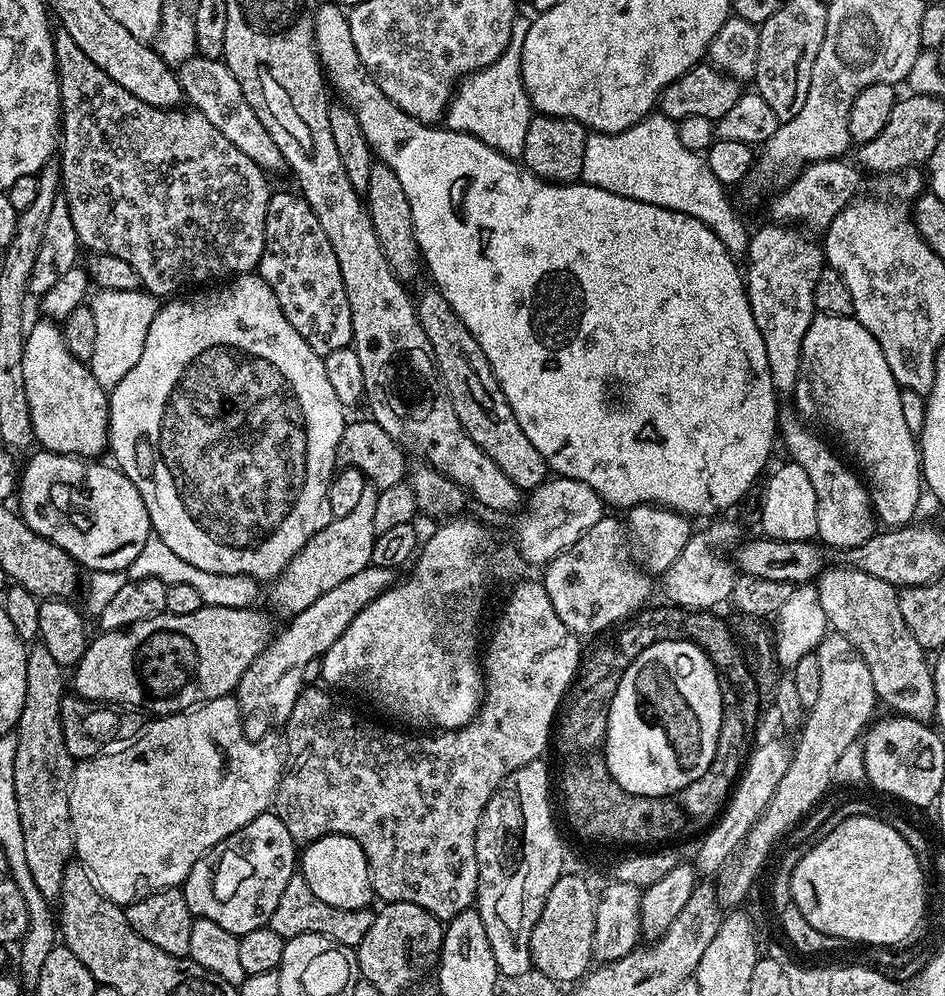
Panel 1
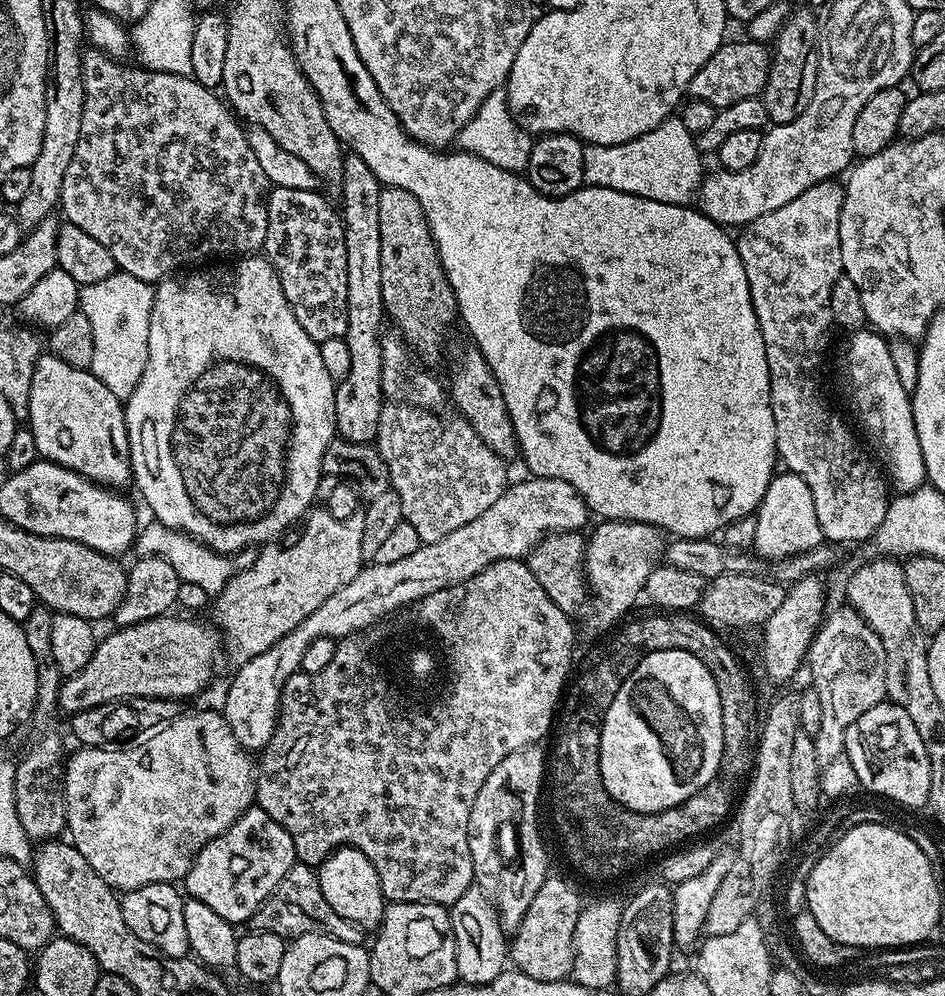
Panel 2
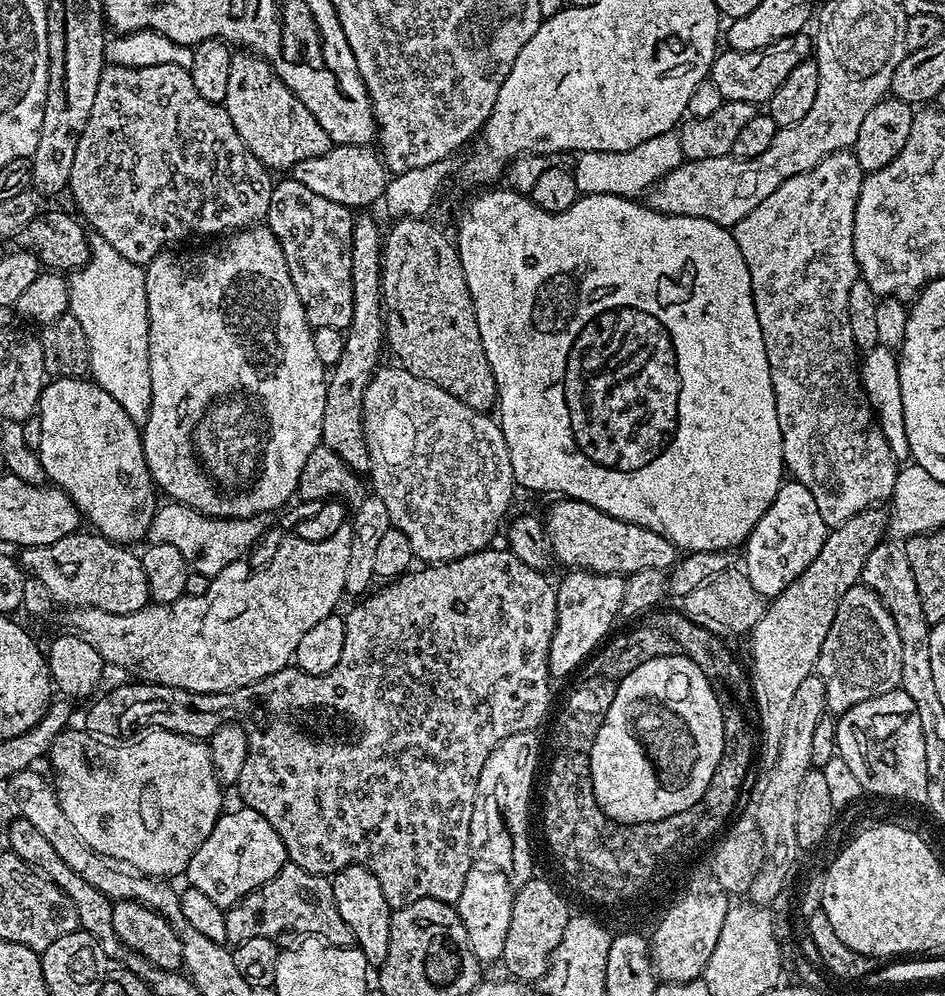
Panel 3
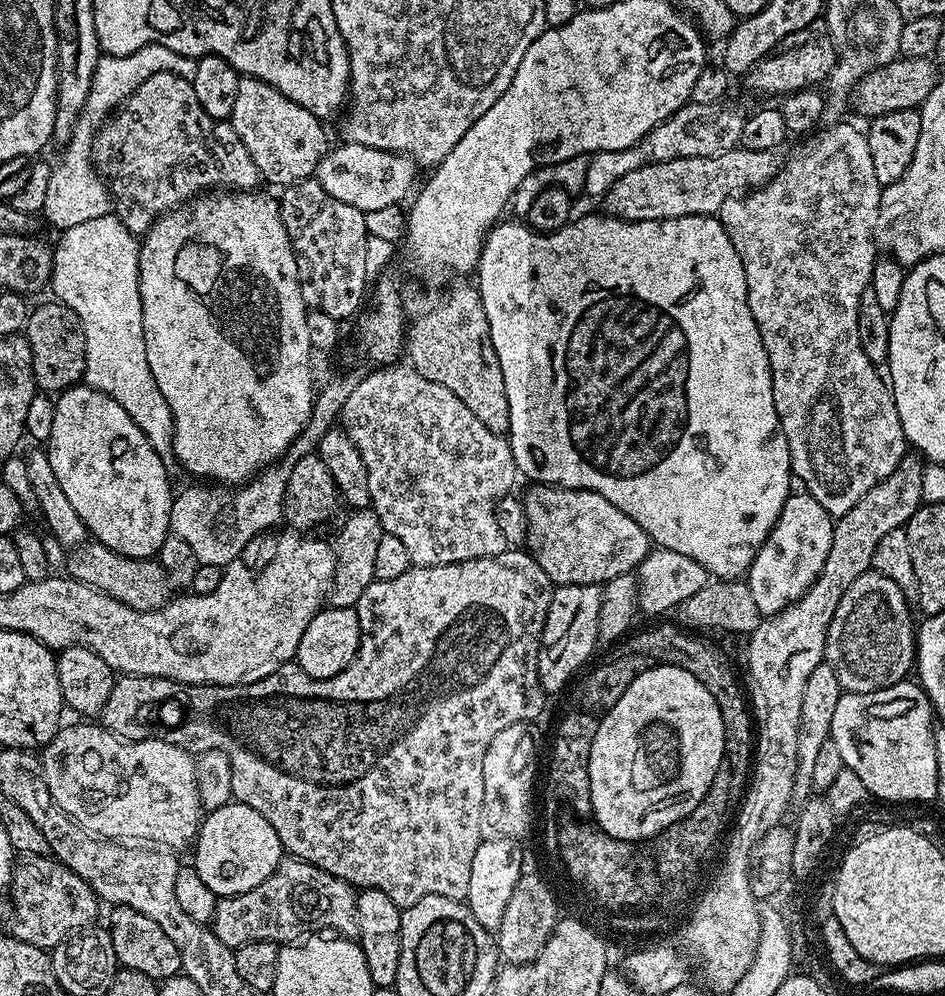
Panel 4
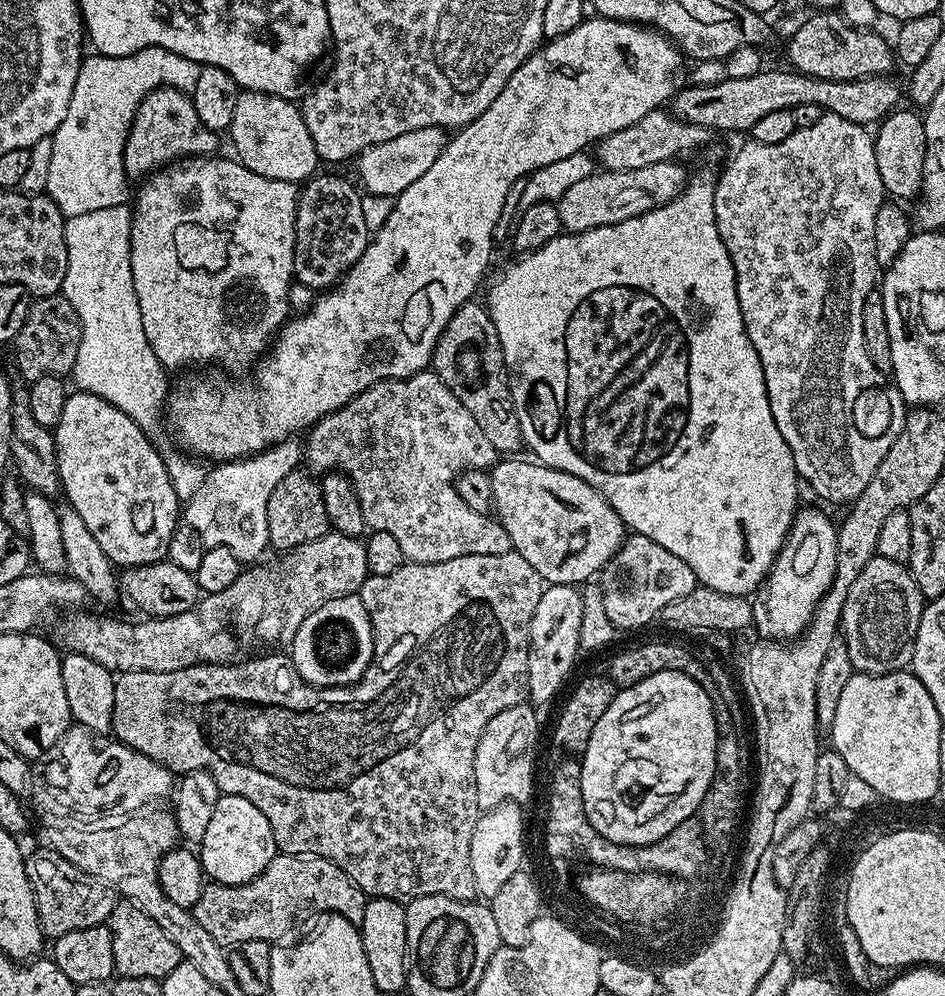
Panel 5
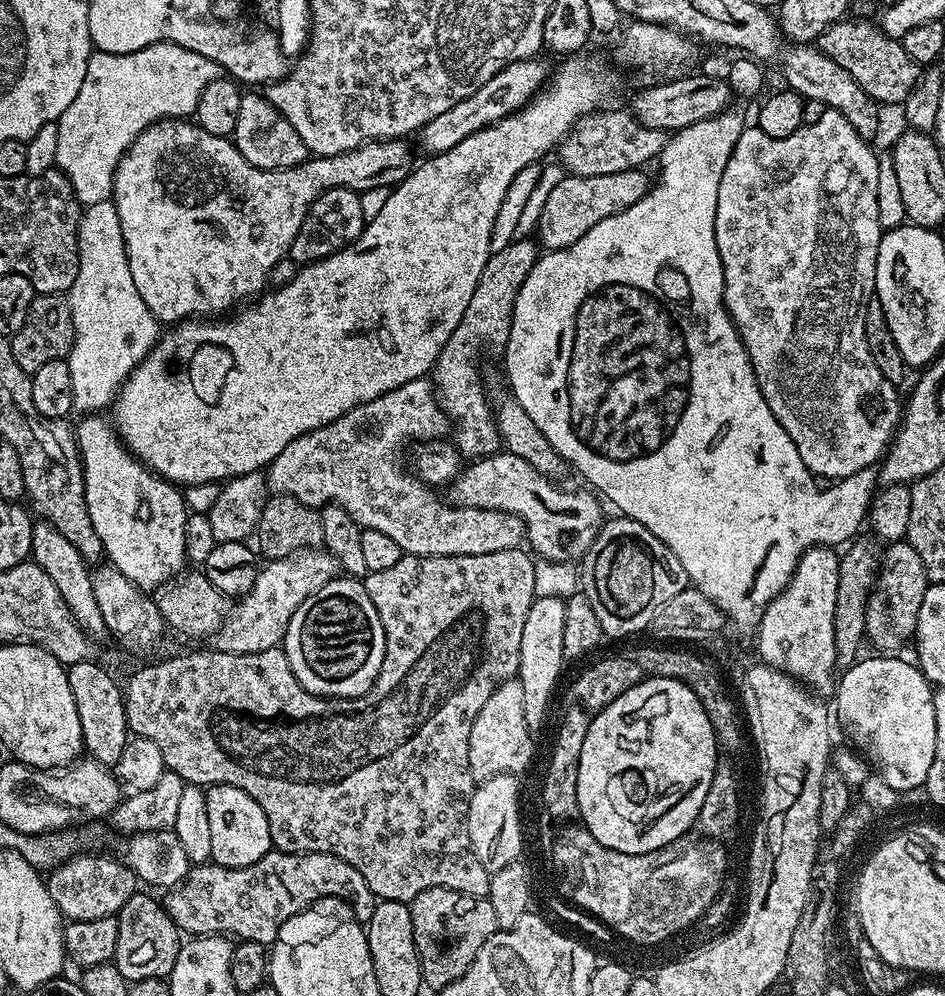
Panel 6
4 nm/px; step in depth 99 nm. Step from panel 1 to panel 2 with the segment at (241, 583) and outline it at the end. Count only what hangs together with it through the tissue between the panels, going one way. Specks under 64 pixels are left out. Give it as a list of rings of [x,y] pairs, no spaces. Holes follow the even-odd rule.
[[[151,522],[139,529],[136,542],[133,545],[133,551],[137,557],[142,556],[160,556],[163,560],[170,562],[182,582],[197,583],[202,590],[206,590],[208,595],[215,596],[223,590],[233,577],[243,568],[247,568],[255,560],[255,555],[250,552],[239,553],[235,556],[225,556],[213,551],[212,548],[197,542],[191,536],[187,536],[170,526],[159,522]]]

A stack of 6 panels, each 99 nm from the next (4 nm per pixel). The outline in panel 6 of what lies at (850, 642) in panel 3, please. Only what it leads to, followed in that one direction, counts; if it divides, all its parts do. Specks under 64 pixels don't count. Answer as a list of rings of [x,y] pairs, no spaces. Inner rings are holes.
[[[892,542],[882,552],[874,589],[868,597],[865,612],[866,638],[872,642],[877,651],[896,654],[904,643],[916,635],[918,610],[922,610],[922,598],[929,586],[926,566],[918,558],[918,550],[907,542]]]

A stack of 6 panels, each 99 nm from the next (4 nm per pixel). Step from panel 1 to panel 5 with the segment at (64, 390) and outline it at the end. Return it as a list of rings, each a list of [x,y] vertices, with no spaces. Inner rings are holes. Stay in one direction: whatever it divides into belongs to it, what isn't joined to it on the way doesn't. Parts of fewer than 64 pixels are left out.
[[[79,390],[69,395],[54,435],[62,496],[86,522],[90,534],[113,565],[125,570],[163,561],[182,512],[182,500],[174,490],[164,459],[150,437],[126,414],[122,414],[122,410],[110,406],[110,402]]]

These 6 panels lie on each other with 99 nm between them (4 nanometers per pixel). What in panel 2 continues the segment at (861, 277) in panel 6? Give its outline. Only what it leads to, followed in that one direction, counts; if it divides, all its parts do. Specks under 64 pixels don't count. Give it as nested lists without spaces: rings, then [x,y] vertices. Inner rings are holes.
[[[835,179],[823,180],[820,184],[810,186],[810,190],[802,190],[794,202],[786,202],[786,206],[778,206],[778,210],[770,210],[770,214],[762,214],[762,218],[743,225],[741,232],[744,233],[737,235],[735,241],[742,266],[746,270],[746,282],[750,282],[750,298],[754,302],[754,314],[762,330],[762,342],[766,346],[770,402],[774,410],[774,434],[779,459],[787,471],[800,476],[802,482],[810,486],[810,494],[814,494],[814,510],[818,510],[818,526],[822,526],[824,540],[836,546],[855,546],[861,540],[870,538],[878,526],[882,526],[882,518],[886,518],[888,509],[890,488],[877,461],[864,453],[863,443],[860,445],[856,441],[857,433],[848,429],[847,422],[838,413],[828,409],[816,385],[816,371],[828,348],[828,328],[833,327],[830,290],[834,290],[834,282],[838,282],[844,271],[842,248],[838,242],[838,222],[842,214],[844,190],[836,183]]]

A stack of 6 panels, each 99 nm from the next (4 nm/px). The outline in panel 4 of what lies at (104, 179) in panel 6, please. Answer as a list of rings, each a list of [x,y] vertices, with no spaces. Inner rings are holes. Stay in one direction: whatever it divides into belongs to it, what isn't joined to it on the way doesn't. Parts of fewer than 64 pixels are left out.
[[[147,44],[142,46],[142,50],[134,50],[134,54],[126,54],[125,56],[101,55],[98,66],[94,66],[94,80],[90,82],[90,92],[86,102],[82,106],[79,118],[76,119],[76,124],[72,127],[70,138],[63,145],[64,153],[60,156],[60,165],[57,163],[50,174],[50,182],[46,189],[46,202],[42,213],[43,219],[52,220],[55,216],[83,218],[108,214],[110,212],[108,186],[98,175],[96,166],[92,162],[92,137],[99,132],[100,125],[104,123],[109,113],[123,104],[126,97],[134,94],[134,90],[138,90],[138,86],[142,86],[142,82],[146,82],[146,78],[159,72],[169,72],[191,81],[194,78],[195,69],[196,60],[193,57],[183,56],[174,50],[166,50],[166,46],[161,44]]]

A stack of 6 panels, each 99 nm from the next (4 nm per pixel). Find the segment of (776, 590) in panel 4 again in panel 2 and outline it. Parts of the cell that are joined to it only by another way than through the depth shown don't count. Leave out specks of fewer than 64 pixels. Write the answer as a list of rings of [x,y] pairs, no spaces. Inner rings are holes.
[[[784,470],[773,475],[764,501],[754,515],[758,522],[754,552],[757,557],[765,556],[768,562],[814,550],[824,540],[822,526],[818,526],[818,510],[814,510],[814,494],[810,494],[810,486],[806,486],[800,476],[790,471]]]

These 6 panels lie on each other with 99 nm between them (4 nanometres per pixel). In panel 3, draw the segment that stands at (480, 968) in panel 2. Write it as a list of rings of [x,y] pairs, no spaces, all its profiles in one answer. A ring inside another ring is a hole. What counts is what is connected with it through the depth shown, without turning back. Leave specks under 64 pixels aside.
[[[474,866],[470,874],[466,874],[466,886],[462,886],[462,894],[454,907],[462,918],[462,924],[466,926],[474,954],[482,962],[499,961],[504,955],[506,934],[510,930],[513,895],[513,881],[502,871],[488,866]]]

